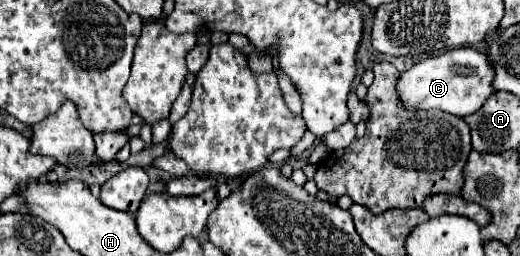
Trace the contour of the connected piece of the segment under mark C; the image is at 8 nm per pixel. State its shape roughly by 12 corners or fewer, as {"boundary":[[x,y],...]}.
{"boundary":[[460,47],[400,75],[404,107],[476,113],[496,91],[488,55]]}

